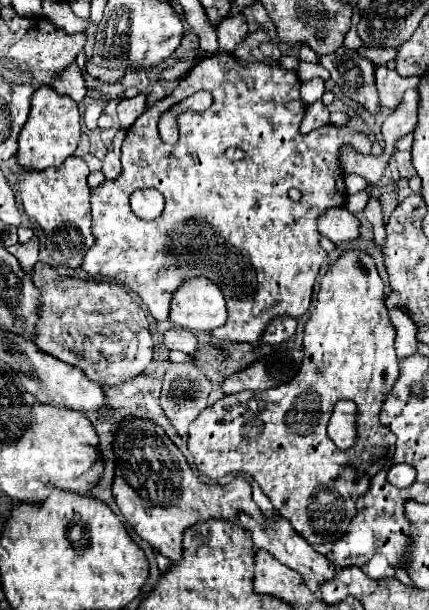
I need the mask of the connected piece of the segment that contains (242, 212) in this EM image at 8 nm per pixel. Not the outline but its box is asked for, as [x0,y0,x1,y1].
[81,52,373,342]

